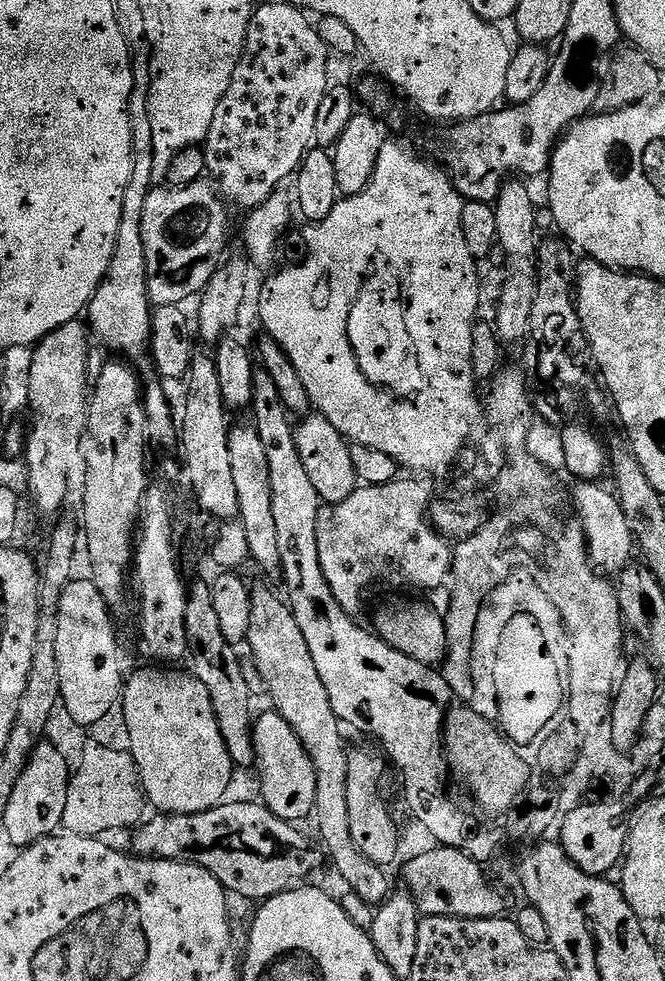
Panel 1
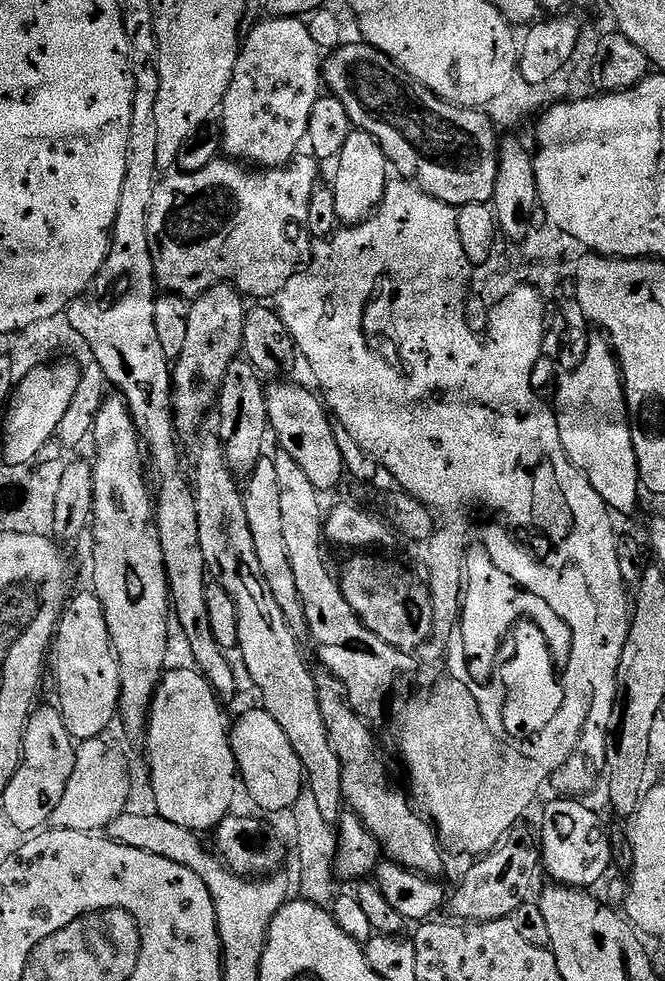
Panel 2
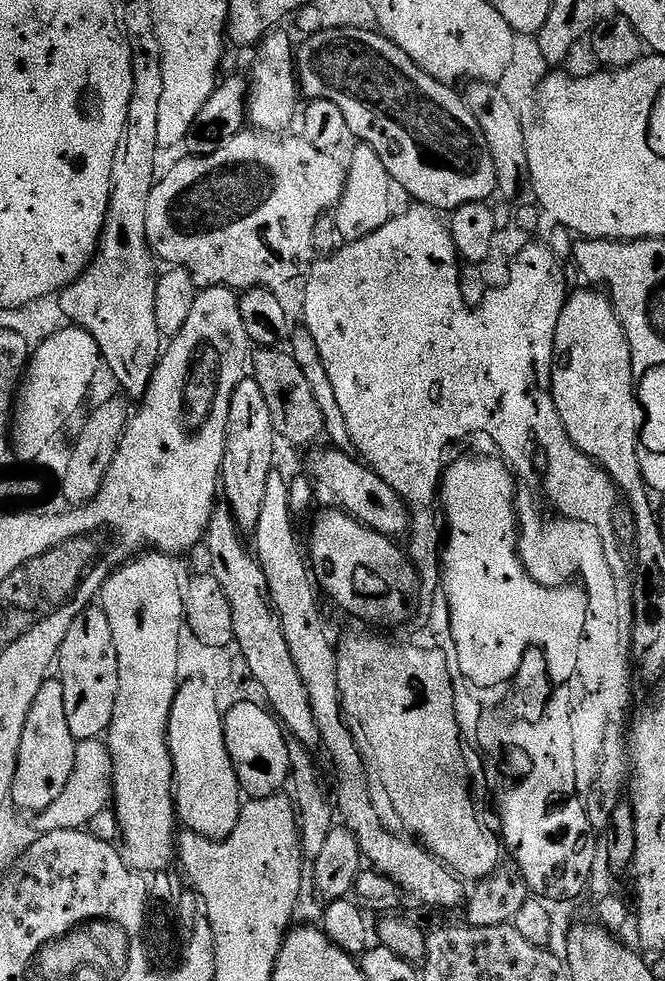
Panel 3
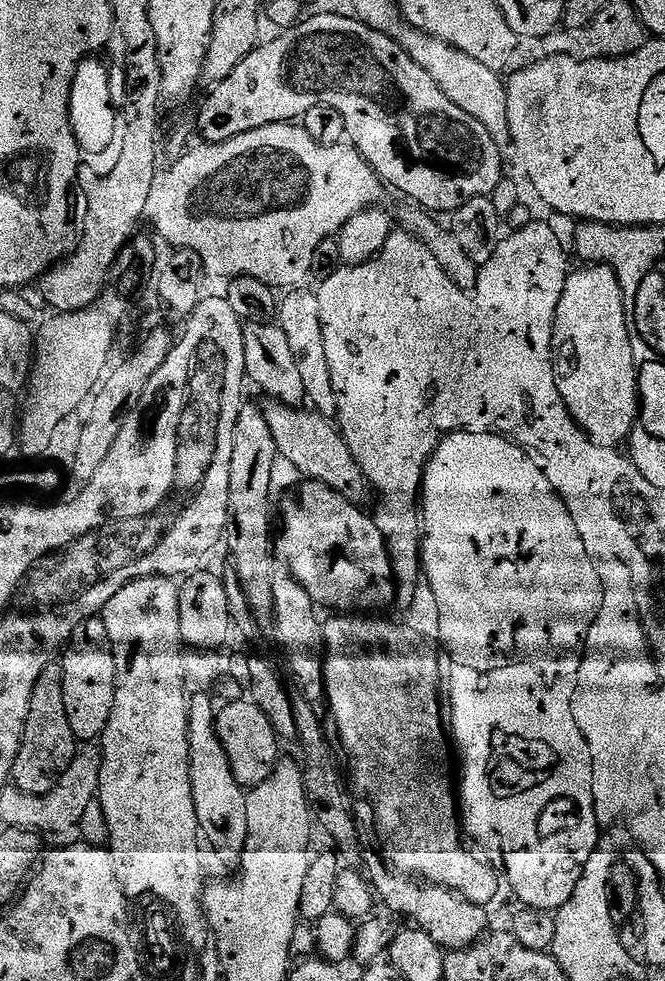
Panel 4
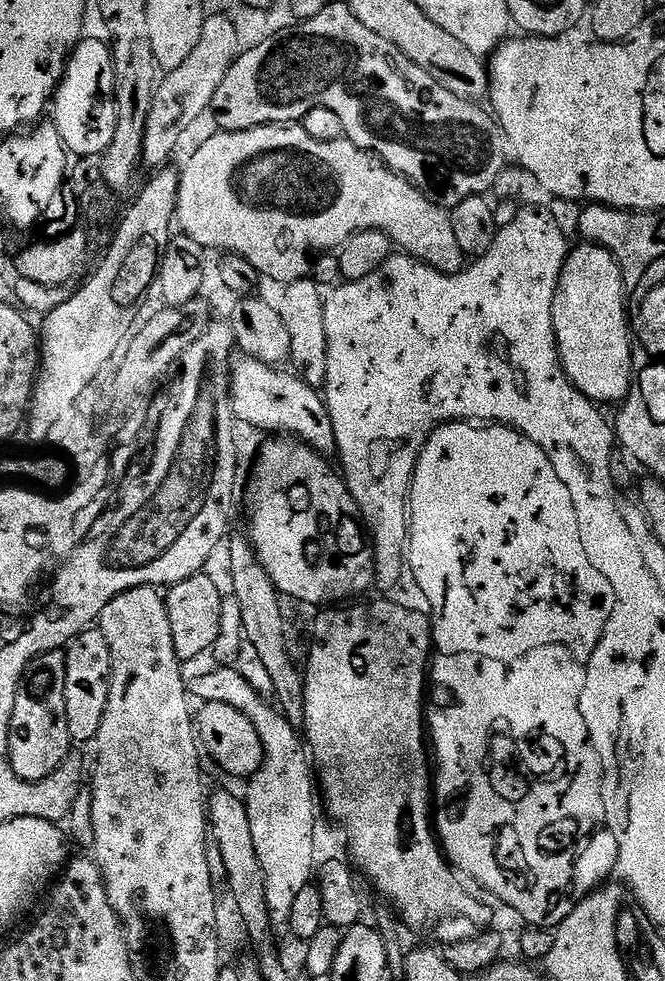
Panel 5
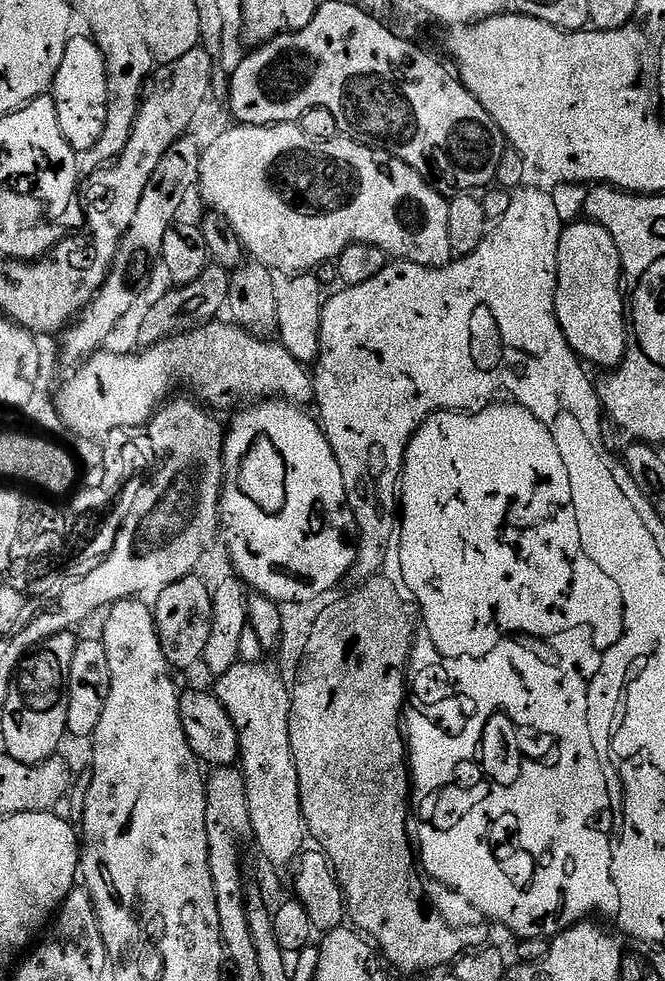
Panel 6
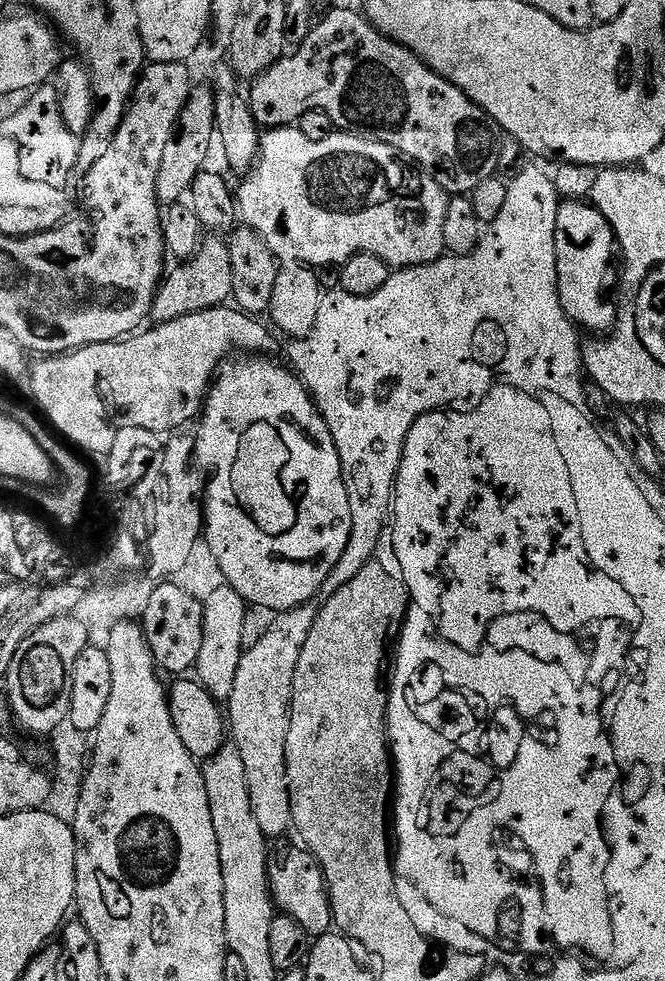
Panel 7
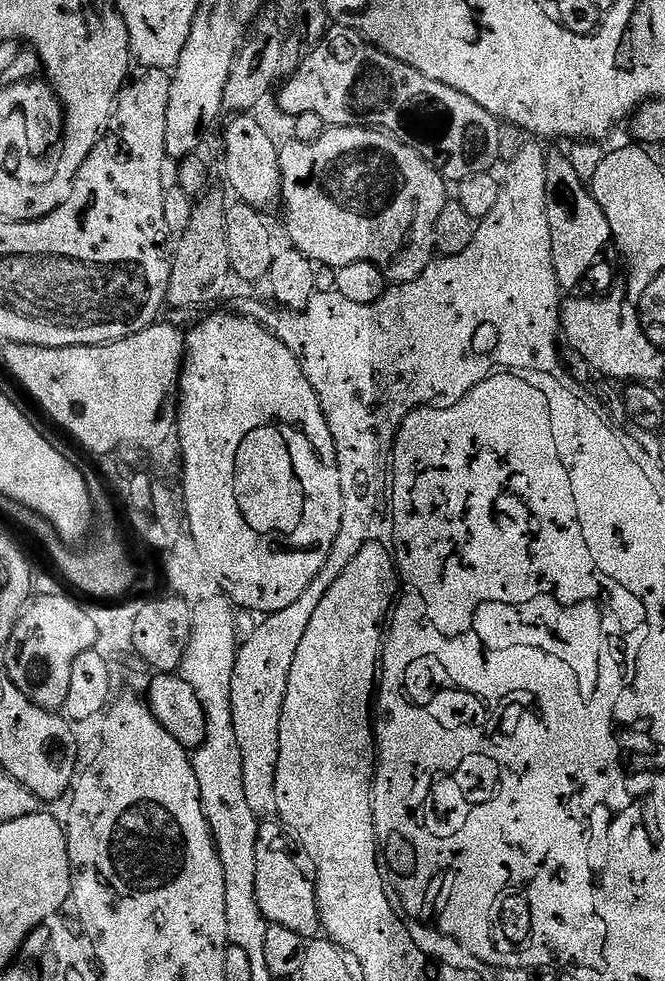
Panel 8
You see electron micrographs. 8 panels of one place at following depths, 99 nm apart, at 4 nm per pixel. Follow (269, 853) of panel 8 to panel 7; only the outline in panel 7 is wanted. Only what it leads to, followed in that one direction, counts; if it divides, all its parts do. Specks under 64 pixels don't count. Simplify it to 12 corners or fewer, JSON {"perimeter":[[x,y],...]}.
{"perimeter":[[303,846],[268,857],[272,903],[309,937],[334,928],[328,884]]}

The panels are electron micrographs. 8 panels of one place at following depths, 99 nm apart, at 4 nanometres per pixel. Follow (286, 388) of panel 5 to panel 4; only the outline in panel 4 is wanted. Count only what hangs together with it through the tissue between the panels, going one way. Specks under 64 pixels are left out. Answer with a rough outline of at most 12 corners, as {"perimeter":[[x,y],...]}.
{"perimeter":[[263,414],[279,459],[363,505],[370,485],[329,417]]}

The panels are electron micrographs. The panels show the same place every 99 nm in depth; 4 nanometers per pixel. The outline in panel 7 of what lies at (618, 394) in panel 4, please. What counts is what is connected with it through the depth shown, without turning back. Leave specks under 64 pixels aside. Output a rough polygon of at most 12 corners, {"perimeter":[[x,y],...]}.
{"perimeter":[[591,203],[558,210],[557,286],[577,329],[618,319],[604,279],[618,248]]}

